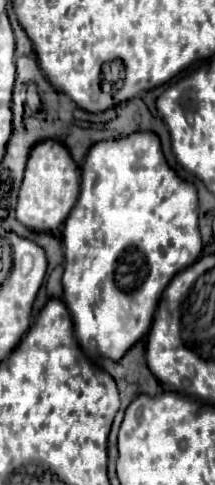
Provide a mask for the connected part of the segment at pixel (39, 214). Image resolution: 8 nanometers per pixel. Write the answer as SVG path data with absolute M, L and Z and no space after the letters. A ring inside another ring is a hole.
M43 140L41 144L35 144L33 152L29 154L25 178L19 190L17 220L35 232L53 232L65 222L77 196L79 168L73 162L69 150L57 140Z

